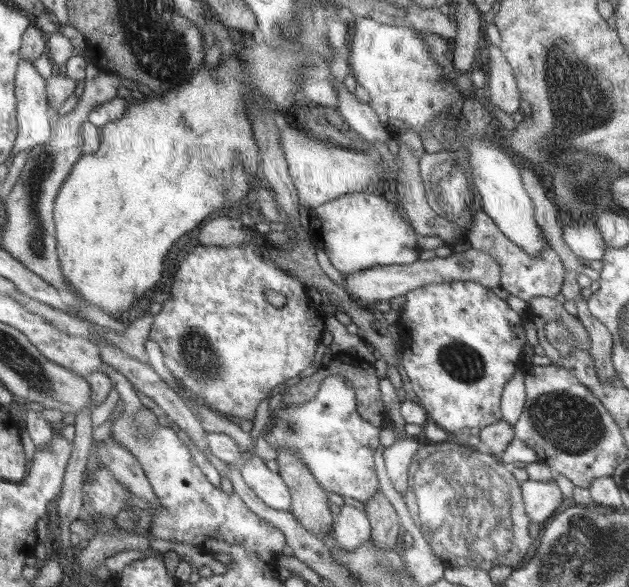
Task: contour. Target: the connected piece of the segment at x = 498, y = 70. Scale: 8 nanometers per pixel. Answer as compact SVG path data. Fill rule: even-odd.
M489 44L489 92L492 106L503 110L507 116L521 109L522 95L518 89L516 78L509 66L502 50L493 44Z

